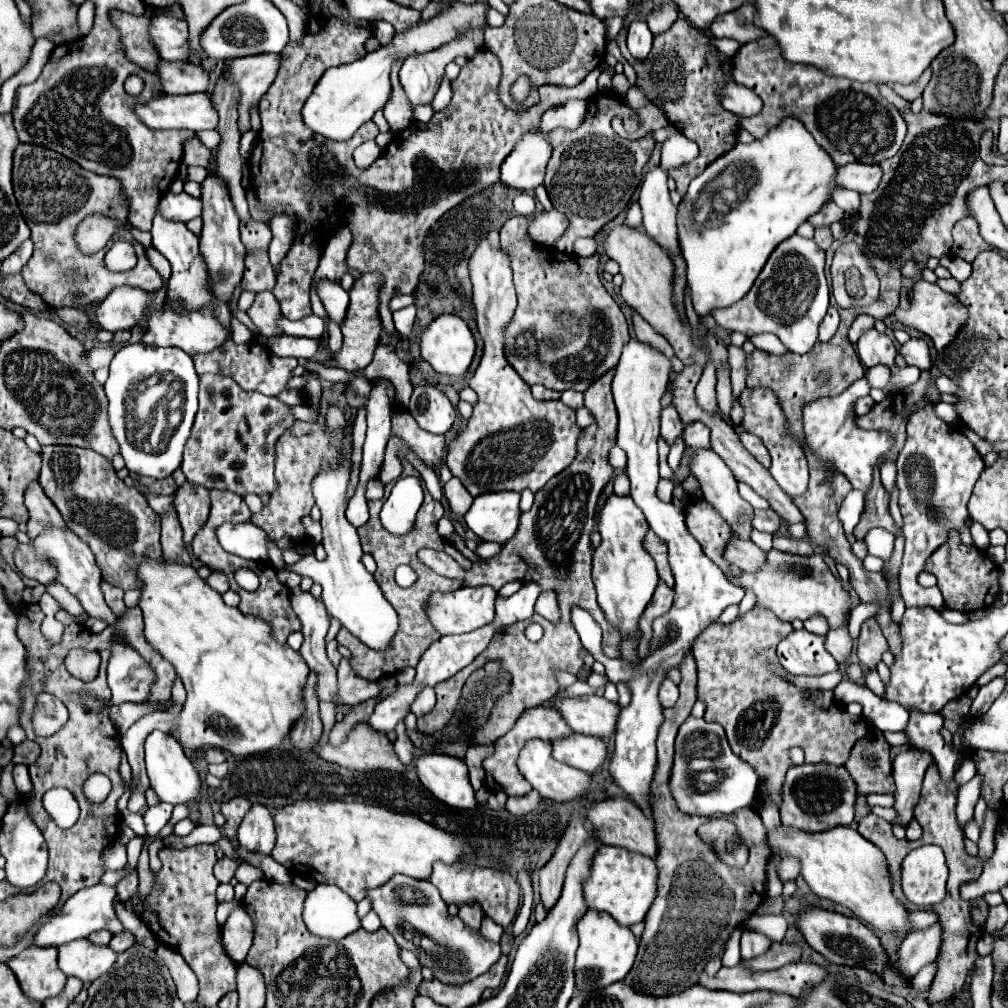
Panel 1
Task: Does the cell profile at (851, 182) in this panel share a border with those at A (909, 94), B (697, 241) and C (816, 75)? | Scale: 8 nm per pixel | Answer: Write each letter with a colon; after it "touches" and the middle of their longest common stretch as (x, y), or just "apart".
A: apart
B: touches (836, 176)
C: touches (859, 162)

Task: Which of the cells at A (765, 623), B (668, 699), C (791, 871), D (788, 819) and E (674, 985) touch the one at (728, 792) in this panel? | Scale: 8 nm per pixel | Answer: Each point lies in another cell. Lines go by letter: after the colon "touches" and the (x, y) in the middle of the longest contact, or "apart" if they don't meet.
A: touches (750, 766)
B: apart
C: apart
D: apart
E: touches (670, 773)

